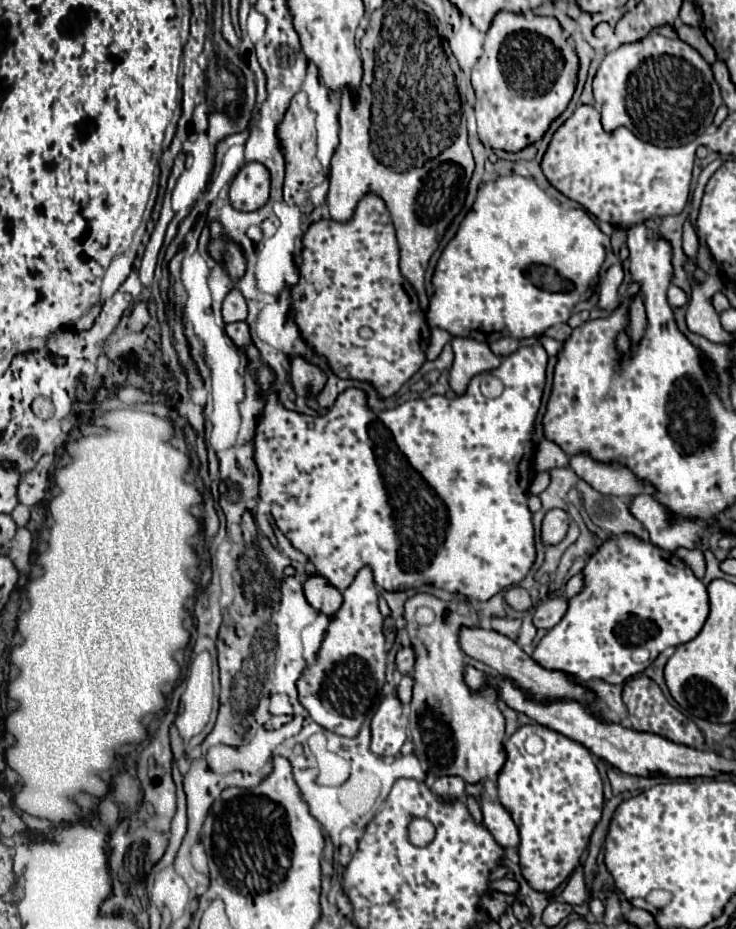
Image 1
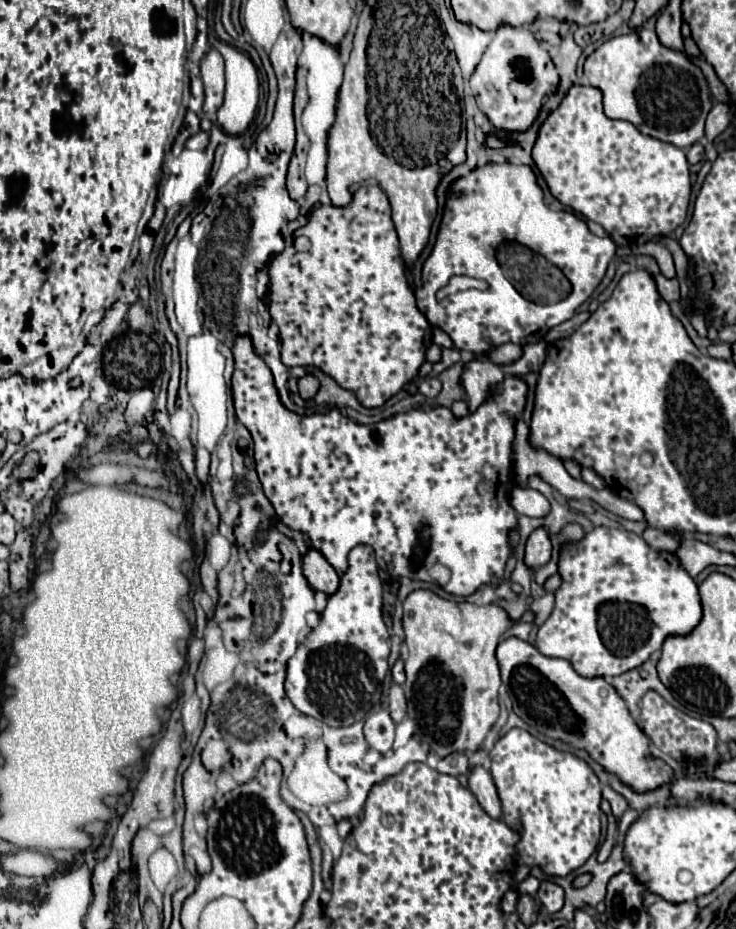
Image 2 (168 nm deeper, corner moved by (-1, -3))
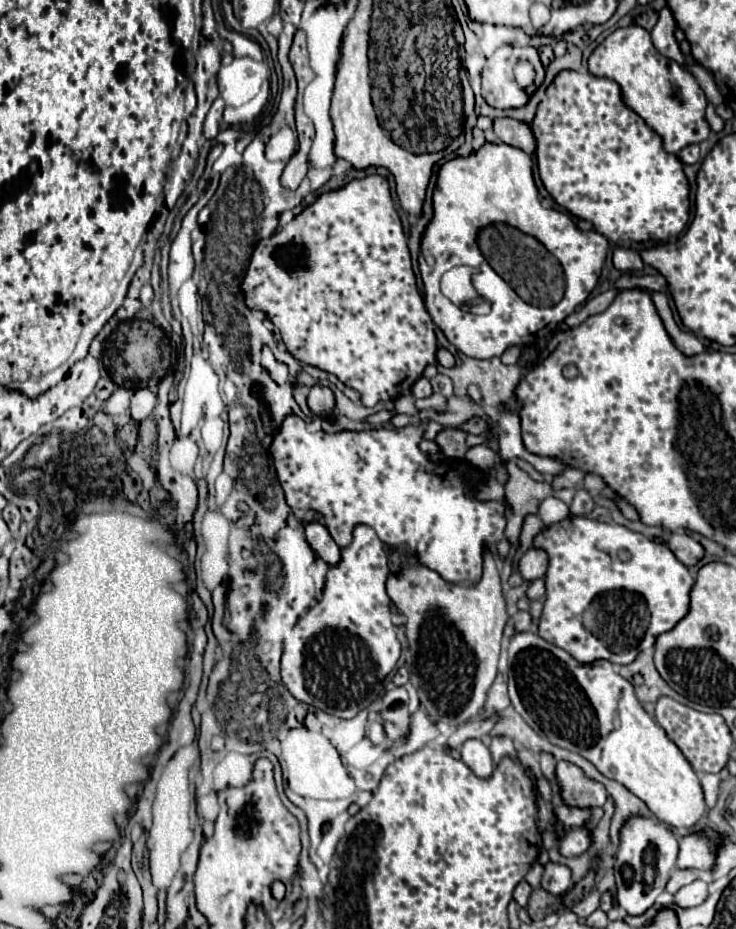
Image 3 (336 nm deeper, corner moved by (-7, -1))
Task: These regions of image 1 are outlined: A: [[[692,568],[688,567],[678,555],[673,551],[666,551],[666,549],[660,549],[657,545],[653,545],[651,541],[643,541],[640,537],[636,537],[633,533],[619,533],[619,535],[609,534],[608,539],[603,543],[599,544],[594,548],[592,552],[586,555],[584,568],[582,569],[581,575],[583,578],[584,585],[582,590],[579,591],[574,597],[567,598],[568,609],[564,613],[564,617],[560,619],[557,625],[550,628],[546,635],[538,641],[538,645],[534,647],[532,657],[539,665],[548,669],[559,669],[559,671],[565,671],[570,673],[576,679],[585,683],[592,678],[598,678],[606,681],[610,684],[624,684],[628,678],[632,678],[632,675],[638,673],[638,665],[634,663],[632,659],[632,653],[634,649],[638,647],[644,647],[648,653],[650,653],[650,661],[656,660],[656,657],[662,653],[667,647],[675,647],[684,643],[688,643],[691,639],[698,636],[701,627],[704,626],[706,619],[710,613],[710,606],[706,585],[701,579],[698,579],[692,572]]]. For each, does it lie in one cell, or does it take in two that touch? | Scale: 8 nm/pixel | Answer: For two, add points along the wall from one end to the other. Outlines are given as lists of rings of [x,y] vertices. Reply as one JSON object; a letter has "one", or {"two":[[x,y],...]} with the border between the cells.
{"A":"one"}

